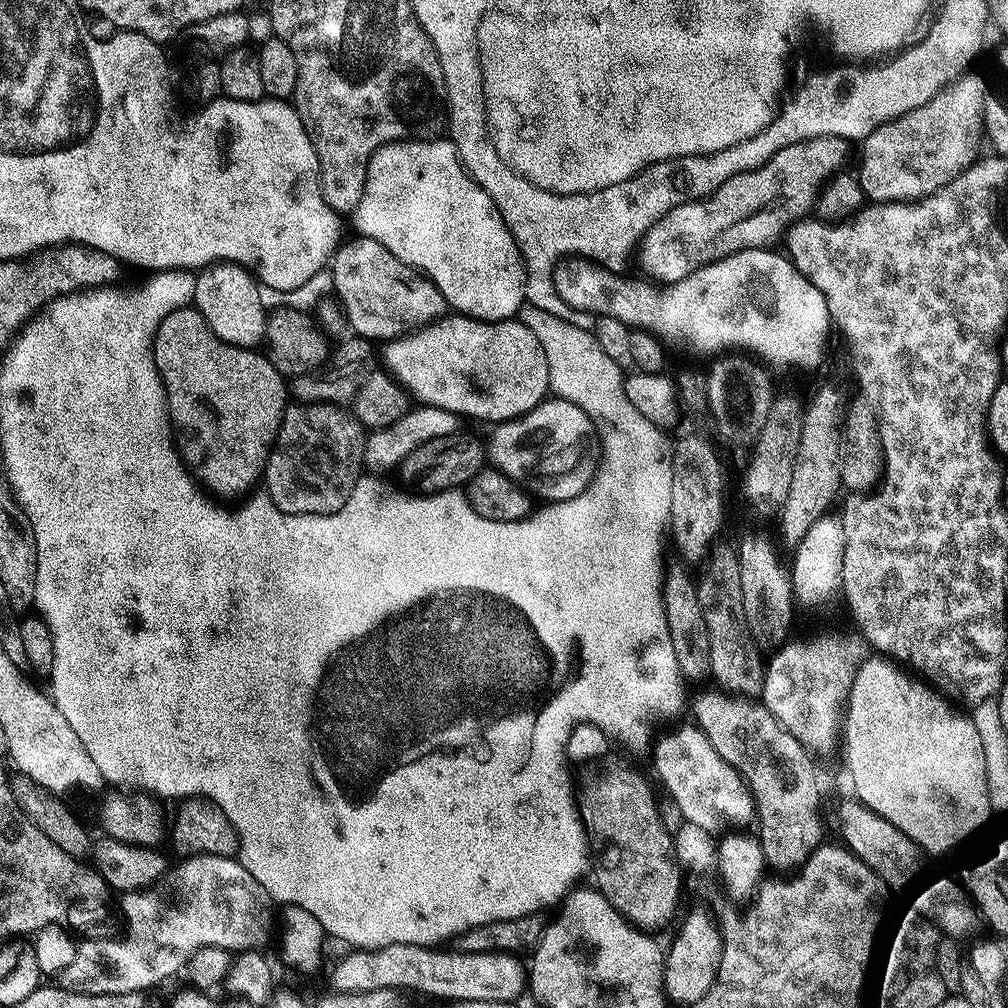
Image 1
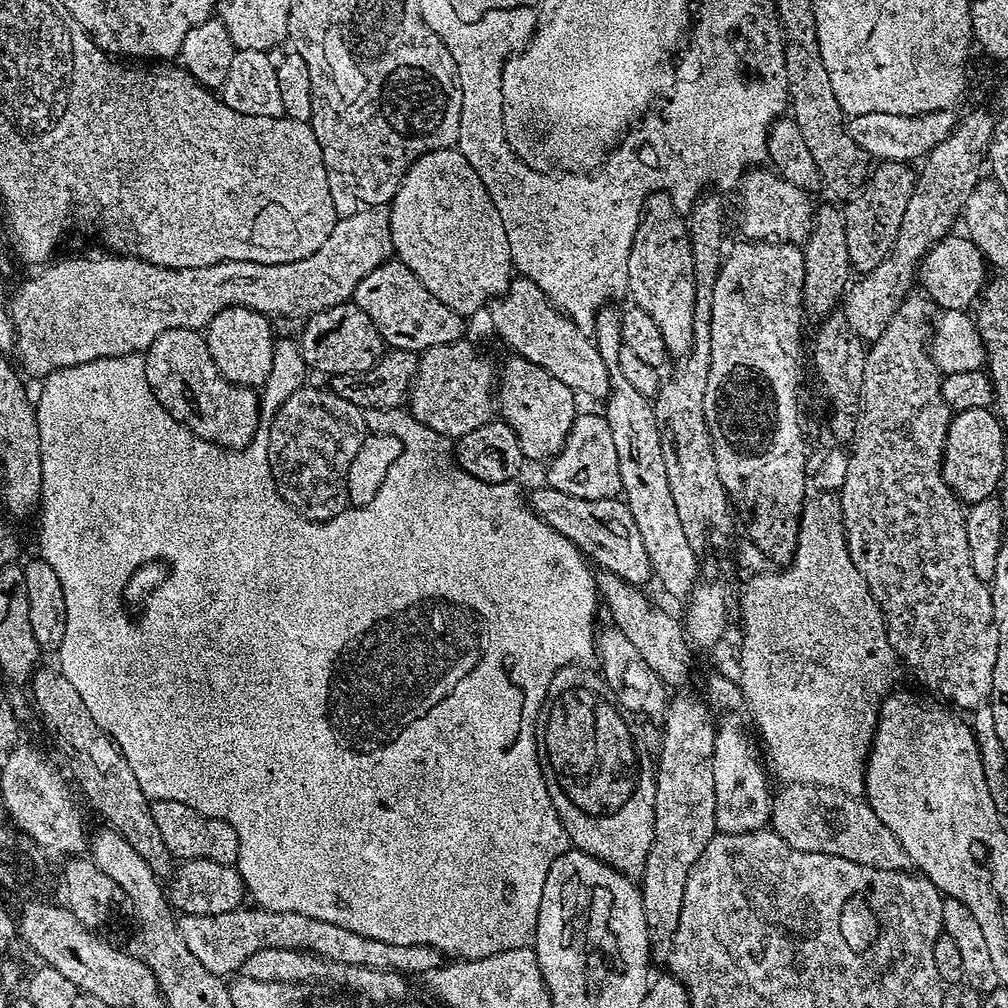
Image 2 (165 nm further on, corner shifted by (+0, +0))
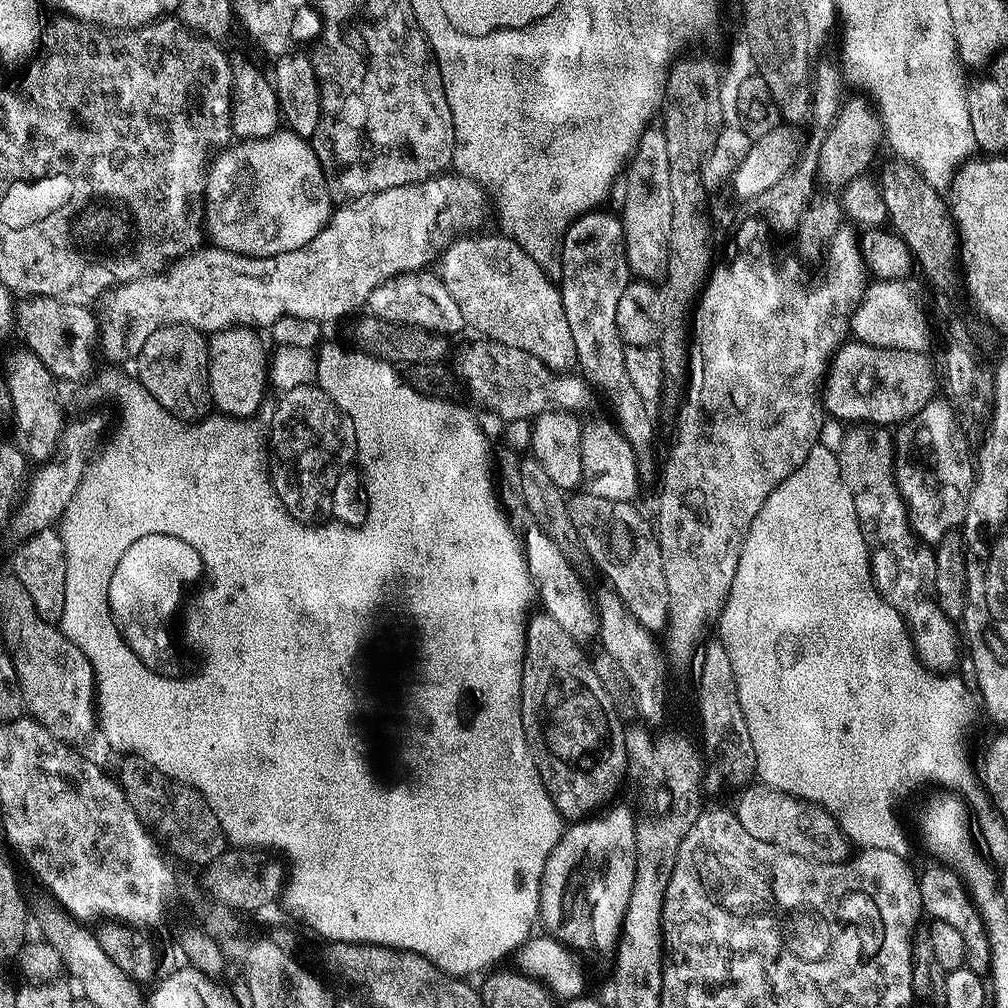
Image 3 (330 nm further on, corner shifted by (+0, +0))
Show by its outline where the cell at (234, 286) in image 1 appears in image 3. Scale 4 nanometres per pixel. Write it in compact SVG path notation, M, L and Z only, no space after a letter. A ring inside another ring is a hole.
M227 328L221 332L213 332L208 336L208 390L211 403L217 413L228 418L252 418L264 400L264 387L269 381L269 349L264 349L260 341L261 333L250 328Z

